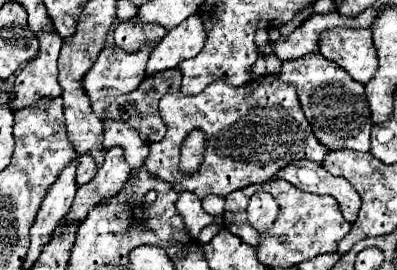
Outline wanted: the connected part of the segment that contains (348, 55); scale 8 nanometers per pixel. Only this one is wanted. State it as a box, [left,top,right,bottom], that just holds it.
[320,27,376,83]

